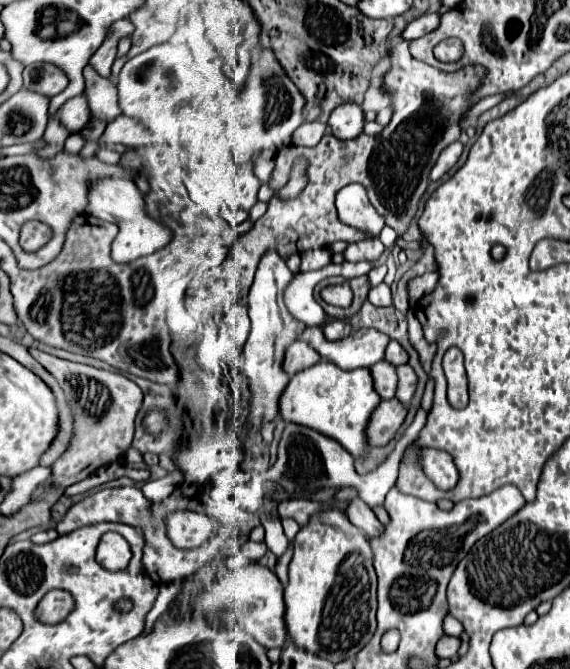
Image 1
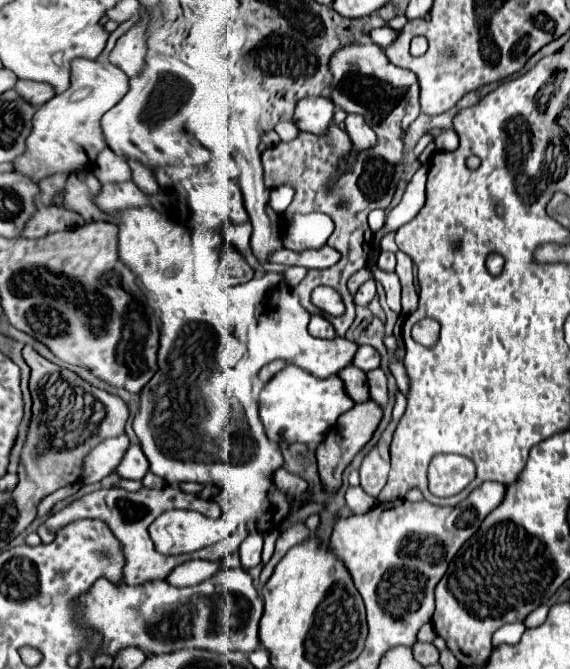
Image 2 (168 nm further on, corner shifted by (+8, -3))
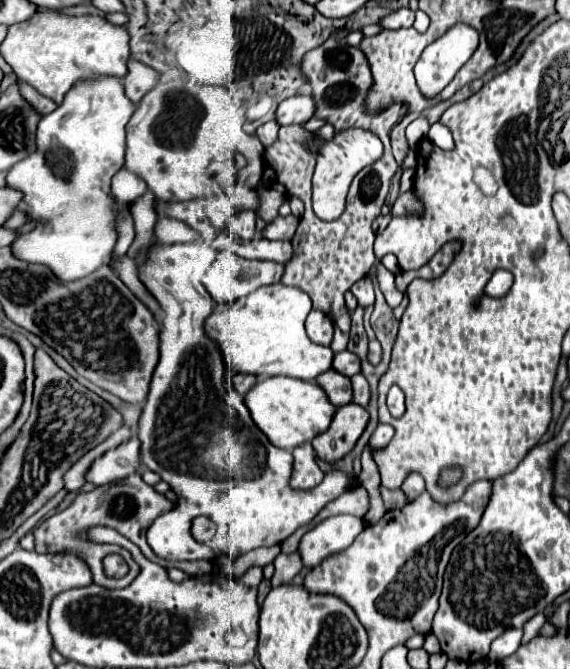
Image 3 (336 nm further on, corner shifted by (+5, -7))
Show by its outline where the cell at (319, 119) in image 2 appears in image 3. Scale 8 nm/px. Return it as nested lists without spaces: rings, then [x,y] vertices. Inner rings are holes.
[[[290,96],[280,102],[276,110],[276,120],[286,126],[286,124],[304,124],[312,118],[314,114],[314,102],[310,96]]]

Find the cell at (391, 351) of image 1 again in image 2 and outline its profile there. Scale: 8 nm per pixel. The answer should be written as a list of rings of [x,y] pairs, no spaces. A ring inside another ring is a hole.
[[[361,346],[359,352],[355,354],[353,364],[369,372],[369,370],[375,370],[375,368],[381,366],[381,356],[379,356],[379,352],[373,346]]]

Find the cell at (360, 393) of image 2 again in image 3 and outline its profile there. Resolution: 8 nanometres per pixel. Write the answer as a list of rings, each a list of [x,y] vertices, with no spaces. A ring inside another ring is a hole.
[[[324,372],[316,378],[318,386],[326,392],[328,400],[334,406],[342,406],[342,404],[350,404],[350,378],[338,374],[338,372]]]

